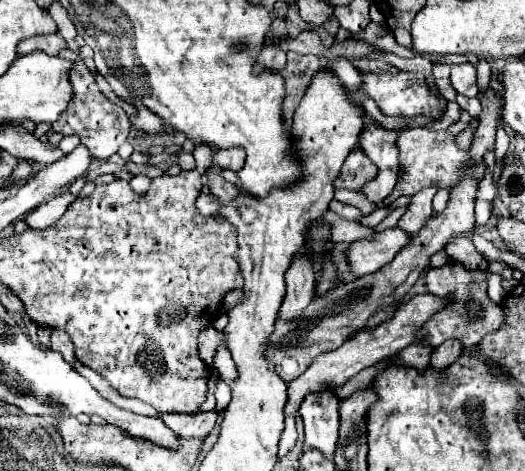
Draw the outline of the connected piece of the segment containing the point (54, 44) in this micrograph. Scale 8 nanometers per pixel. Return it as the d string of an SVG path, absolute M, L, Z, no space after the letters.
M56 32L56 34L48 34L48 36L32 36L26 38L18 44L18 56L22 54L30 54L34 50L42 50L48 56L56 56L62 48L66 48L66 40Z

